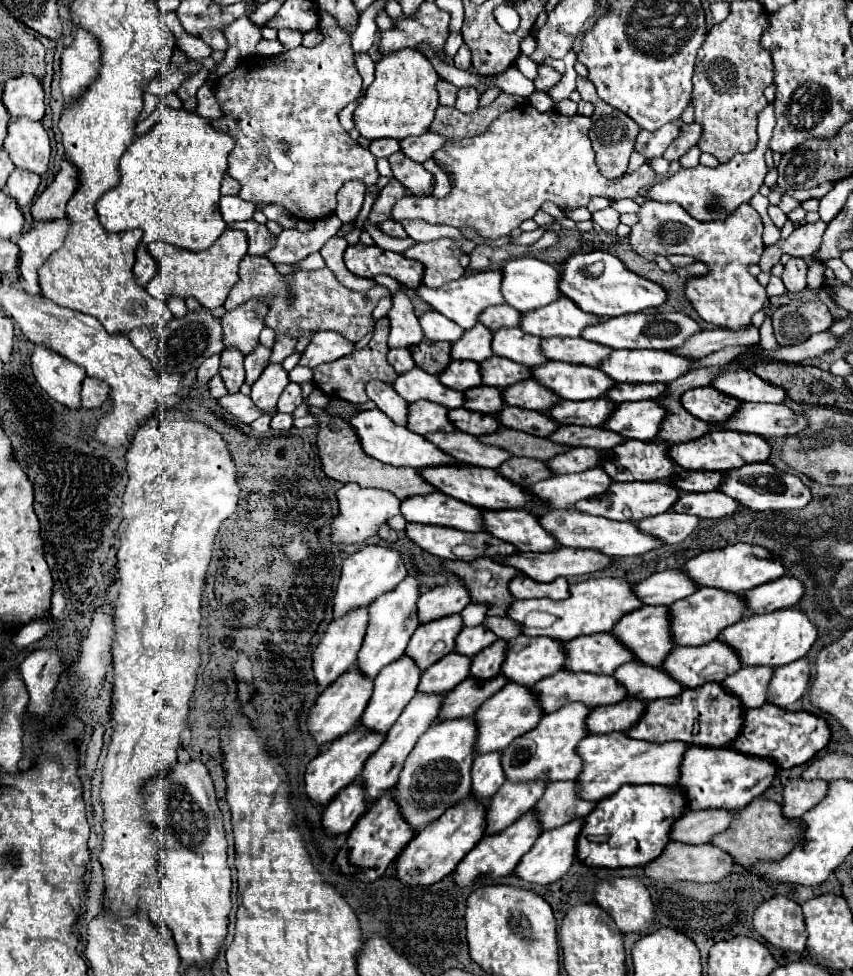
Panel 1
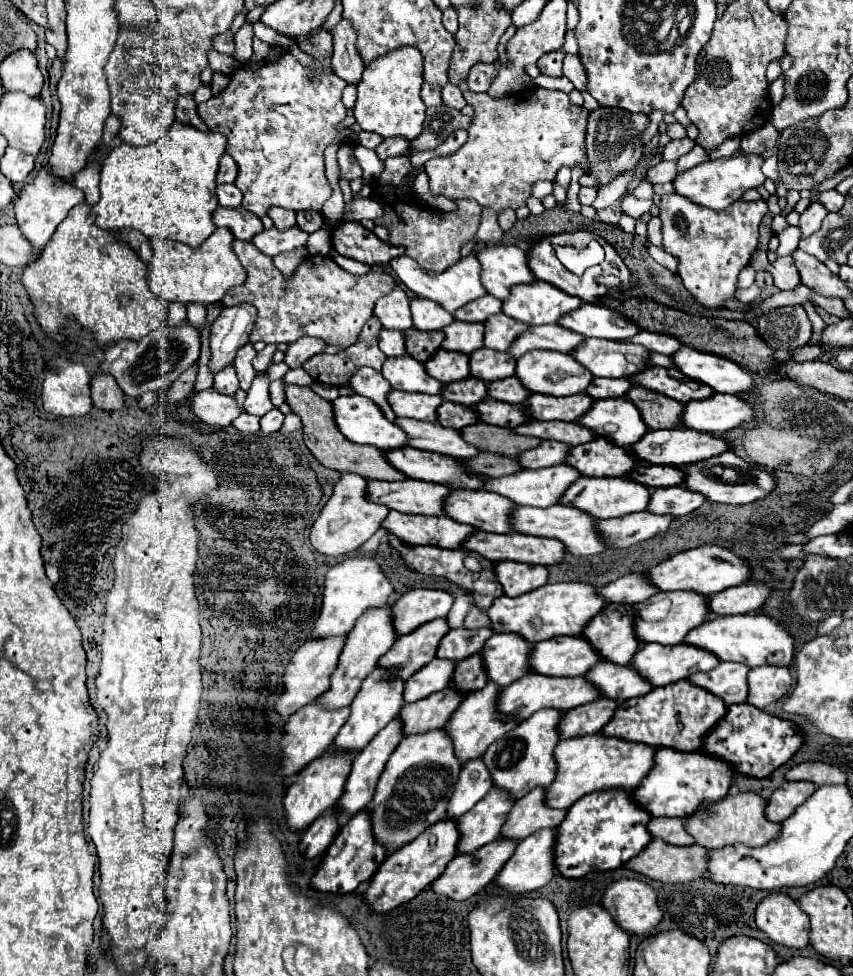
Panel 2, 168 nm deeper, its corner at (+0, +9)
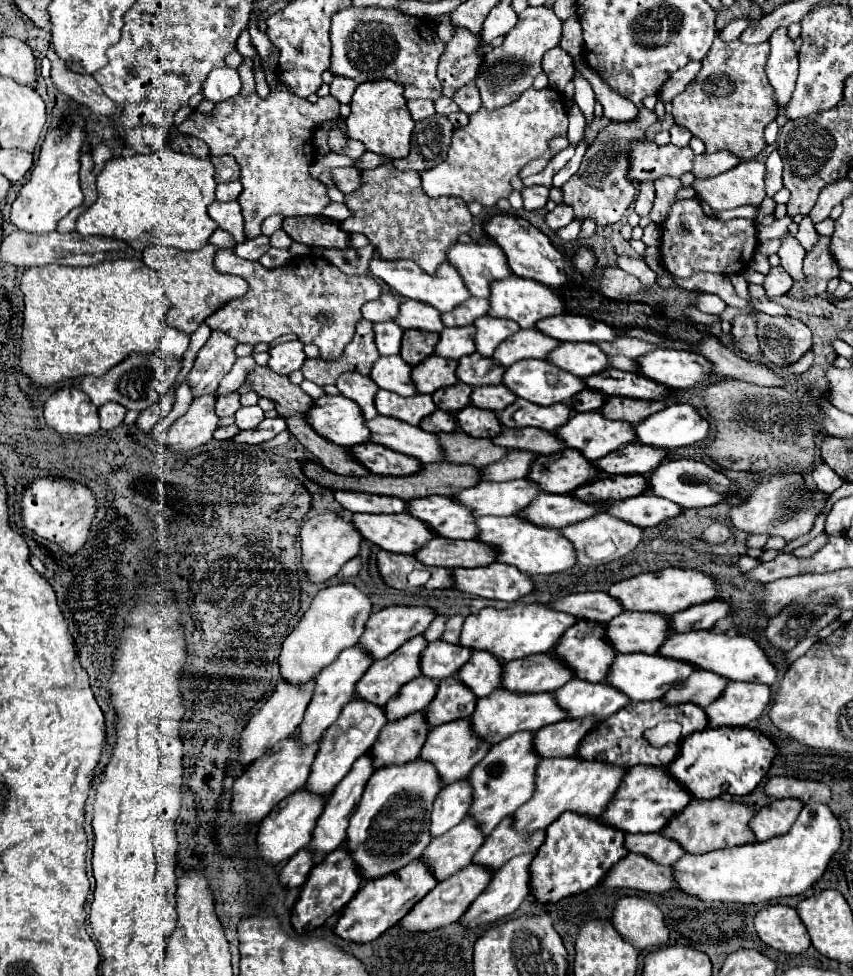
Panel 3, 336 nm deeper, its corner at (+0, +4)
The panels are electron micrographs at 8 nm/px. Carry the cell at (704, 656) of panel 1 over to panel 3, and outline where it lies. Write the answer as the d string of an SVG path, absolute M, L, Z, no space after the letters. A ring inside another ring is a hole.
M628 653L628 655L616 655L614 667L610 667L610 675L606 677L608 683L618 687L622 693L626 693L632 701L650 701L650 699L660 699L666 695L666 691L678 683L688 679L696 671L694 665L678 661L678 659L668 659L658 653L646 655L646 653Z

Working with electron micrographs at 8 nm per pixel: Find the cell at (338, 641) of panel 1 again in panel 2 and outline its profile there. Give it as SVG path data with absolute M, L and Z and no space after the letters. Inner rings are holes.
M322 638L304 642L294 656L290 658L290 664L284 668L284 692L274 704L274 712L286 722L294 712L298 712L302 706L314 702L320 694L324 694L330 686L330 674L336 670L338 656L342 652L344 638Z

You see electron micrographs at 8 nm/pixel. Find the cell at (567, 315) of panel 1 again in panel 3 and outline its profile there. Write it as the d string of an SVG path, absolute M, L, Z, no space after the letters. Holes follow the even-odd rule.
M512 275L510 279L502 279L502 281L494 281L490 285L492 297L490 297L490 315L492 317L502 317L502 319L512 319L516 321L522 329L530 329L536 327L538 321L546 319L546 317L554 317L554 315L562 315L566 311L566 303L564 299L552 291L546 285L534 283L530 279L518 279L516 275Z

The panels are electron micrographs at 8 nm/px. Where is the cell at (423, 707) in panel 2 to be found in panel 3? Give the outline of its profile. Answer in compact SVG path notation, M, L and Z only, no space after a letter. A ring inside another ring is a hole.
M422 711L388 721L382 729L382 735L378 737L378 743L374 743L374 749L370 749L376 769L392 763L400 765L420 757L428 733L430 725Z

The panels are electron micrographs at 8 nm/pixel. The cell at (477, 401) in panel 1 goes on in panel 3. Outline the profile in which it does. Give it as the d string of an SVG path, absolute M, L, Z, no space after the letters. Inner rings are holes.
M456 383L456 385L450 385L450 387L444 387L444 389L438 389L432 399L436 403L438 409L444 409L444 411L450 411L450 413L456 413L464 407L470 405L470 395L472 395L472 387L466 385L466 383Z

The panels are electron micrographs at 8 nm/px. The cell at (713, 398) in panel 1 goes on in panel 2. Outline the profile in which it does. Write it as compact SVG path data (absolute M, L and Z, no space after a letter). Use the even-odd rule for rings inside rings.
M650 368L650 370L642 370L642 374L634 374L634 378L630 378L632 384L642 386L646 390L654 390L658 394L666 394L668 398L674 398L678 402L690 402L690 400L704 400L710 398L714 394L714 390L710 390L710 386L700 384L700 388L690 388L688 382L690 378L686 378L680 370L676 368Z

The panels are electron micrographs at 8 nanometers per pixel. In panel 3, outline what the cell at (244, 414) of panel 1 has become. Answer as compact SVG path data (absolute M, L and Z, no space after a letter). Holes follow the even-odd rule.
M214 395L196 397L190 409L172 423L164 443L172 449L194 449L198 445L212 441L220 421L214 413L214 403Z

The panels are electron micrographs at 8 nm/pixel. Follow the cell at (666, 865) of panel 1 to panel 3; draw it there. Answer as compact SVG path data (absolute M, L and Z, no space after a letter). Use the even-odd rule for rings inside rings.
M628 853L624 859L620 859L618 865L608 871L604 887L630 887L646 893L666 893L674 889L674 867L660 865L646 855Z

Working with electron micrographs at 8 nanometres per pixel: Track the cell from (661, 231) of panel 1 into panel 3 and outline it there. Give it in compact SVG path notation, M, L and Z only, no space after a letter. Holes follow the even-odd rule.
M698 199L672 203L662 223L660 241L662 265L676 277L690 277L694 273L720 273L720 275L742 273L754 257L756 245L758 239L754 219L720 221L708 217Z

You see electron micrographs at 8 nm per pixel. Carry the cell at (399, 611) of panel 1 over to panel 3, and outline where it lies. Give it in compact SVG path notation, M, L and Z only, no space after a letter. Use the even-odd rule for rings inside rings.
M356 645L342 651L334 663L330 663L318 673L314 697L306 709L304 721L300 723L300 739L304 743L318 741L322 733L338 719L338 715L342 713L342 707L356 695L356 683L362 679L362 675L368 671L370 665L372 665L372 657L366 655L366 649L362 649L362 645Z

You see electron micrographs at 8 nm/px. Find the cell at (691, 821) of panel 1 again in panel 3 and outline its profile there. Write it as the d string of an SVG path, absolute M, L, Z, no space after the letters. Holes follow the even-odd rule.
M662 833L626 835L626 849L632 853L642 853L664 865L674 865L682 855L686 855L686 849L682 849L678 841L668 839Z

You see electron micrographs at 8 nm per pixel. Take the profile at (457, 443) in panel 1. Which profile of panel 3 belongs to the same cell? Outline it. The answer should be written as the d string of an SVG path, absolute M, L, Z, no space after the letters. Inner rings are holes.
M378 415L378 419L368 421L366 425L374 435L372 443L384 445L392 451L406 453L410 457L420 459L422 463L440 463L446 457L436 433L426 433L420 427L382 415Z

